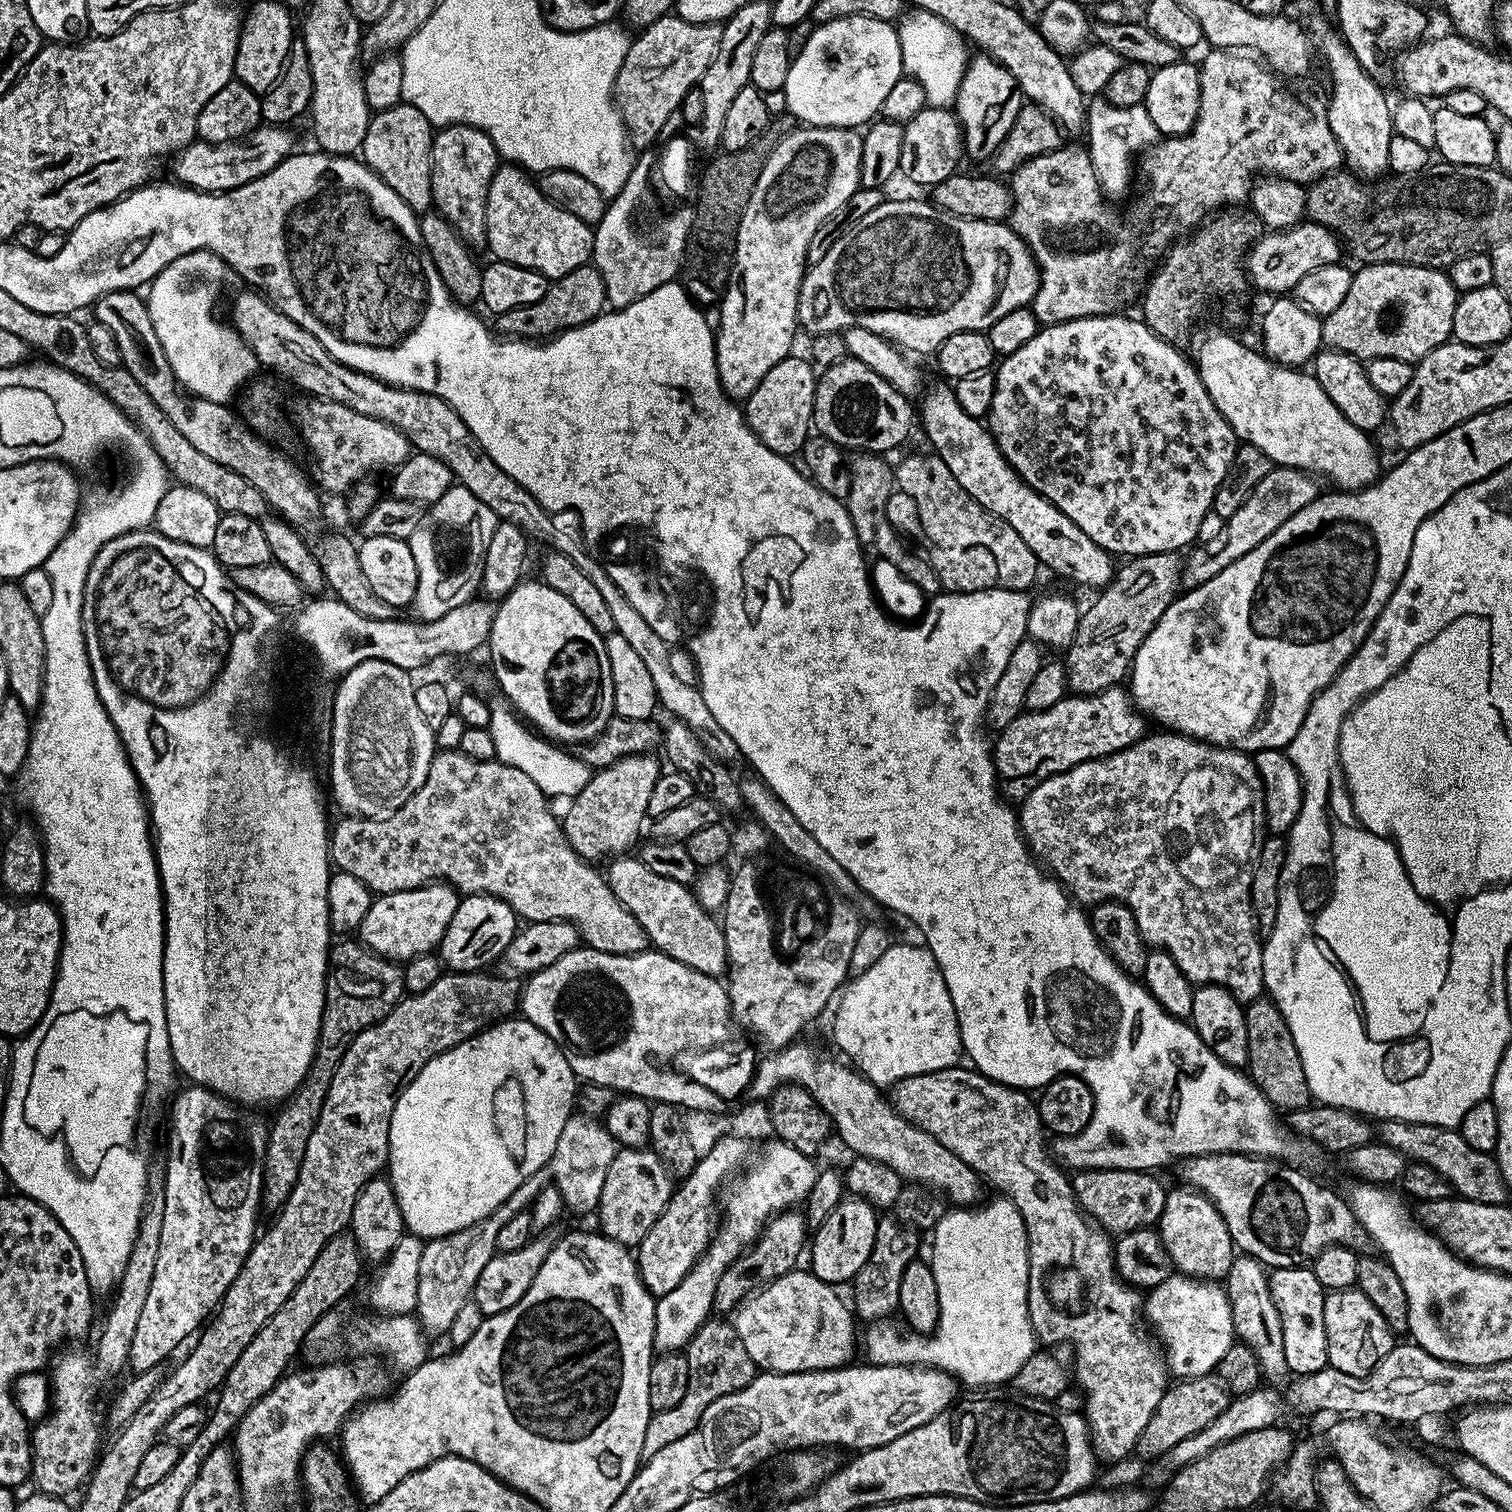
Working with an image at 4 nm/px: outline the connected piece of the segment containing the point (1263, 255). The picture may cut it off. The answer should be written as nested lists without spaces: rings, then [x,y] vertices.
[[[1301,222],[1295,228],[1285,228],[1283,230],[1272,230],[1260,237],[1246,253],[1246,276],[1256,288],[1261,288],[1264,292],[1271,294],[1288,294],[1295,289],[1298,282],[1306,277],[1306,274],[1316,267],[1337,263],[1342,256],[1342,244],[1335,232],[1329,230],[1321,224],[1311,222]]]

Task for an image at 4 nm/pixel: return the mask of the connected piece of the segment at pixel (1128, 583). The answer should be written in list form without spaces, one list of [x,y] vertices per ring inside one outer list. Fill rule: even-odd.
[[[1159,552],[1149,556],[1133,556],[1125,559],[1124,564],[1115,569],[1111,582],[1102,589],[1099,589],[1096,601],[1089,608],[1085,607],[1080,613],[1078,630],[1074,638],[1068,643],[1066,655],[1068,660],[1063,661],[1064,669],[1068,675],[1068,687],[1075,695],[1094,696],[1107,688],[1115,688],[1121,683],[1120,680],[1129,675],[1132,659],[1136,656],[1138,646],[1154,630],[1158,618],[1173,600],[1176,599],[1182,588],[1182,573],[1184,570],[1184,560],[1180,552]]]

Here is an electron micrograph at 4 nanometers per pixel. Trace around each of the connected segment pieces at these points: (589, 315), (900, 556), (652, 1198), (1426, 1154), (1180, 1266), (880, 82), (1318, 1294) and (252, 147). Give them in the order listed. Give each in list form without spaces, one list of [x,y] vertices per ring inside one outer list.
[[[591,263],[579,264],[570,274],[559,276],[549,283],[546,294],[538,298],[530,306],[515,308],[509,312],[499,313],[495,317],[494,328],[501,337],[519,338],[533,342],[551,338],[558,332],[582,326],[595,316],[601,315],[606,308],[606,290],[602,282],[602,274]]]
[[[857,453],[849,461],[849,472],[851,474],[851,486],[845,500],[845,508],[850,514],[851,522],[854,524],[855,533],[859,544],[865,553],[873,559],[890,562],[908,581],[916,584],[926,596],[937,595],[942,588],[940,579],[928,563],[927,557],[912,554],[902,544],[901,540],[890,524],[888,516],[888,504],[895,491],[895,473],[893,467],[885,460],[885,457],[877,453]]]
[[[648,1146],[621,1147],[616,1153],[614,1162],[610,1162],[606,1183],[602,1185],[602,1198],[598,1209],[599,1231],[618,1244],[639,1246],[642,1238],[650,1234],[650,1226],[654,1226],[654,1222],[658,1222],[658,1218],[664,1213],[673,1191],[673,1177],[668,1167],[660,1161],[657,1152]]]
[[[1404,1120],[1379,1121],[1379,1143],[1398,1150],[1405,1161],[1425,1164],[1430,1170],[1438,1170],[1442,1178],[1452,1187],[1453,1193],[1461,1200],[1486,1202],[1487,1204],[1508,1204],[1510,1190],[1502,1178],[1495,1155],[1491,1152],[1474,1150],[1466,1143],[1466,1138],[1455,1128],[1443,1128],[1426,1122],[1405,1122]]]
[[[1179,1187],[1168,1192],[1166,1206],[1158,1221],[1162,1242],[1177,1273],[1197,1280],[1219,1281],[1227,1277],[1234,1259],[1230,1230],[1226,1230],[1222,1214],[1204,1195],[1194,1188]]]
[[[869,16],[838,18],[811,30],[813,32],[809,34],[808,41],[801,48],[799,45],[798,51],[792,57],[790,74],[786,74],[782,91],[787,111],[797,121],[818,128],[856,130],[867,125],[879,113],[882,102],[886,102],[886,94],[890,94],[894,82],[902,78],[904,67],[899,31],[889,21]]]
[[[1311,1267],[1274,1268],[1271,1269],[1268,1281],[1274,1306],[1278,1306],[1278,1314],[1282,1318],[1282,1338],[1289,1373],[1307,1374],[1329,1367],[1324,1325],[1326,1290],[1318,1278],[1314,1278]]]
[[[261,126],[241,140],[221,144],[211,144],[197,138],[181,152],[175,153],[171,161],[172,172],[176,175],[173,177],[185,188],[194,188],[198,192],[229,192],[264,176],[278,167],[287,156],[293,155],[292,136],[288,131],[284,126]]]

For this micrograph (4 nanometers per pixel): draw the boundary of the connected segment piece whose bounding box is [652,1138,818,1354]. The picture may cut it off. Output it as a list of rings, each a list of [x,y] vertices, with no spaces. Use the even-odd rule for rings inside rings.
[[[769,1140],[769,1144],[761,1150],[760,1157],[756,1161],[753,1159],[743,1169],[744,1176],[737,1175],[723,1185],[718,1196],[722,1215],[712,1239],[708,1241],[707,1250],[701,1254],[696,1265],[686,1274],[686,1278],[682,1278],[682,1282],[678,1282],[674,1290],[670,1290],[670,1294],[657,1299],[652,1343],[657,1353],[687,1349],[694,1333],[713,1315],[714,1290],[726,1266],[730,1266],[730,1262],[737,1260],[740,1253],[752,1246],[775,1213],[799,1205],[796,1204],[799,1200],[800,1203],[807,1201],[816,1181],[817,1161],[802,1154],[802,1150],[794,1150],[794,1146],[790,1146],[785,1140]]]

